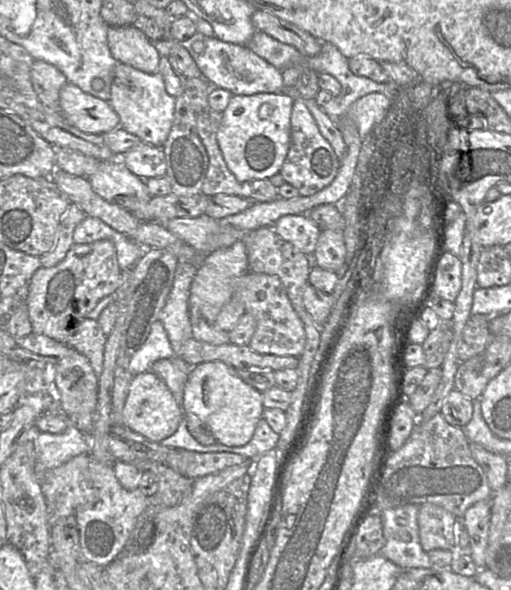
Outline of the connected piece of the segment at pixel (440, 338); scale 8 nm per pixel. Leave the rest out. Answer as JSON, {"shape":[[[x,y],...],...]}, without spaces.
{"shape":[[[441,320],[422,344],[426,369],[441,368],[453,336],[453,321]]]}

